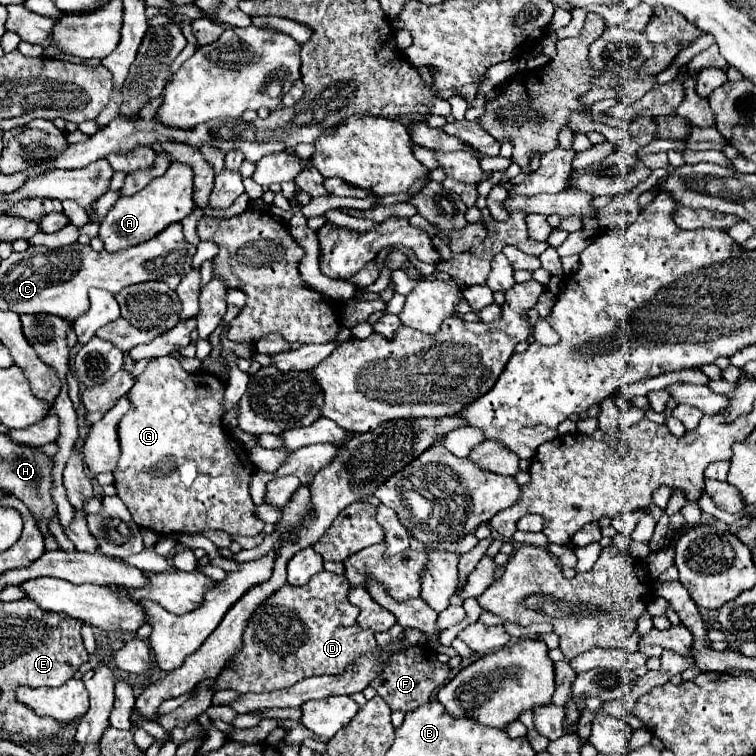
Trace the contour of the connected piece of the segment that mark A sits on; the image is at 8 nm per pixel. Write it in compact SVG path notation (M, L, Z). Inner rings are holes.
M172 160L166 174L154 178L140 192L120 198L112 206L112 210L108 212L108 216L100 224L100 238L104 240L106 250L118 252L122 248L142 244L142 242L154 238L156 234L160 234L166 226L170 226L174 222L182 222L196 206L194 200L192 200L192 192L194 192L194 172L192 172L192 168L178 162L178 160Z

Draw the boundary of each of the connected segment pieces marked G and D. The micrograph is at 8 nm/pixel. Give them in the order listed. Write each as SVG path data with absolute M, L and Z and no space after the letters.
M172 356L152 360L146 370L134 378L134 386L128 392L130 410L118 422L122 456L112 474L118 490L116 496L128 506L138 526L158 534L224 530L240 536L256 536L264 528L264 522L254 516L254 502L248 494L254 466L246 450L224 432L220 422L224 390L226 384L222 378L204 372L188 374Z
M318 572L310 578L306 586L294 588L290 584L278 588L272 596L268 596L250 616L244 634L242 646L234 658L222 668L220 676L214 680L212 690L238 690L240 694L246 692L272 692L280 688L294 686L298 680L322 674L342 674L350 662L358 656L366 654L368 650L376 650L378 642L374 640L374 632L370 628L362 628L356 622L358 606L348 602L348 580L344 576L332 572Z

